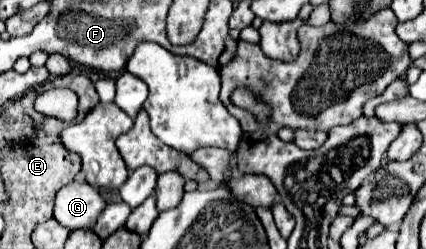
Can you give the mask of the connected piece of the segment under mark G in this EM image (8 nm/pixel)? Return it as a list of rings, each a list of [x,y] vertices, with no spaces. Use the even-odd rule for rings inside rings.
[[[71,182],[67,188],[57,192],[55,220],[67,230],[93,228],[103,208],[105,200],[99,190],[85,182]]]

